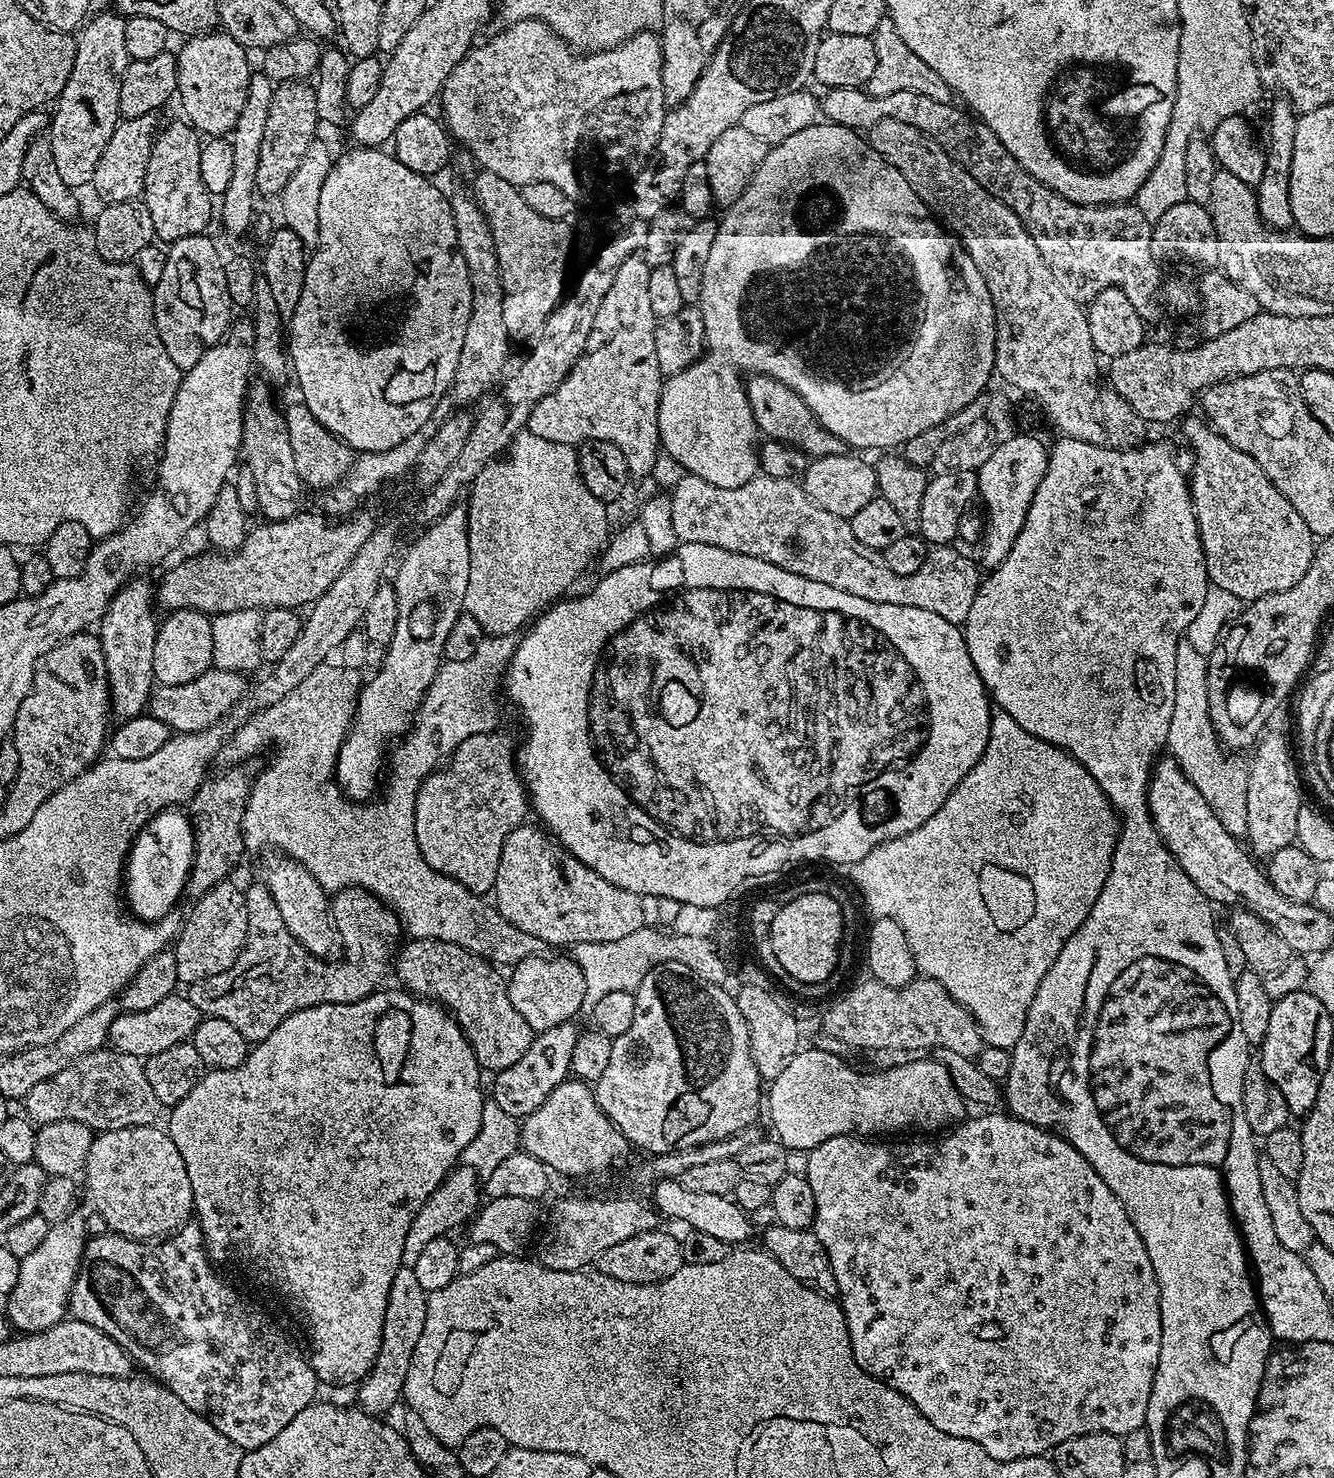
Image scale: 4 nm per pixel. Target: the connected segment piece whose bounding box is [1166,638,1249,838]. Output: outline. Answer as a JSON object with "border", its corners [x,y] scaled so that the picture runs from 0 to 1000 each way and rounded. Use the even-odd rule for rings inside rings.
{"border":[[[886,432],[880,440],[880,484],[877,485],[877,497],[874,509],[885,516],[885,520],[898,532],[901,540],[907,543],[907,548],[913,551],[913,556],[919,559],[923,566],[930,567],[935,564],[934,535],[936,518],[929,514],[915,503],[907,488],[907,467],[906,466],[906,445],[897,439],[892,432]]]}

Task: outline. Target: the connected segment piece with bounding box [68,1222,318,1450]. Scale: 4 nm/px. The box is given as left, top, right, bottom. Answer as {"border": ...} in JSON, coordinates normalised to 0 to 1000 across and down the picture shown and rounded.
{"border":[[[142,827],[134,832],[131,835],[121,838],[120,844],[114,840],[106,839],[99,839],[96,836],[88,836],[86,834],[79,833],[79,836],[70,836],[63,844],[63,853],[60,855],[60,861],[57,863],[57,867],[54,871],[54,875],[51,879],[51,884],[53,890],[61,894],[67,894],[67,897],[73,897],[78,903],[82,903],[90,911],[94,912],[96,917],[103,924],[109,926],[107,928],[112,932],[116,932],[123,938],[127,940],[131,945],[142,954],[145,954],[149,958],[154,958],[159,964],[169,973],[172,973],[174,977],[178,977],[181,981],[199,978],[202,973],[205,973],[214,965],[223,957],[226,957],[229,951],[232,951],[238,947],[237,939],[238,934],[234,926],[233,919],[228,917],[216,907],[216,904],[200,890],[198,888],[194,888],[186,880],[182,880],[163,861],[161,861],[160,853],[156,849],[156,846],[153,843],[153,835],[149,827]]]}

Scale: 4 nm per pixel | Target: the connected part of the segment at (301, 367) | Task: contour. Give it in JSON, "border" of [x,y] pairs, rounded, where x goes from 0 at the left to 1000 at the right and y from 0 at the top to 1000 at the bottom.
{"border":[[[264,99],[264,101],[262,101],[262,101],[262,101],[262,103],[258,103],[258,104],[256,104],[256,104],[256,104],[256,106],[255,106],[255,106],[254,106],[254,105],[253,105],[253,106],[252,106],[252,106],[251,106],[251,108],[250,108],[250,109],[249,109],[249,114],[248,114],[248,114],[247,114],[247,115],[247,115],[247,117],[246,117],[246,118],[244,118],[244,123],[243,123],[243,124],[242,124],[242,125],[241,125],[241,131],[240,131],[240,132],[239,132],[239,136],[238,136],[238,164],[238,164],[238,165],[237,165],[237,167],[236,167],[236,168],[235,168],[235,170],[235,170],[235,171],[234,171],[234,171],[233,171],[233,173],[232,173],[232,173],[231,173],[231,174],[230,174],[230,179],[229,179],[229,180],[229,180],[229,191],[228,191],[228,191],[227,191],[227,193],[226,193],[226,200],[226,200],[226,202],[225,202],[225,202],[224,202],[224,204],[223,204],[223,207],[223,207],[223,209],[222,209],[222,210],[220,210],[220,212],[220,212],[220,215],[219,215],[219,217],[218,217],[218,219],[217,219],[217,220],[217,220],[217,221],[216,221],[216,221],[215,221],[215,223],[214,223],[214,235],[215,235],[215,236],[216,236],[216,240],[217,240],[217,242],[217,242],[217,249],[218,249],[218,251],[219,251],[219,252],[220,252],[220,252],[220,252],[220,257],[221,257],[221,254],[222,254],[222,260],[223,260],[223,261],[223,261],[223,262],[225,262],[225,268],[224,268],[224,270],[225,270],[225,271],[226,271],[226,271],[226,271],[226,272],[227,272],[227,273],[229,273],[229,274],[229,274],[229,275],[230,275],[230,276],[231,276],[231,277],[232,277],[232,277],[232,277],[232,279],[233,279],[233,279],[234,279],[234,280],[235,280],[235,281],[236,281],[236,282],[237,282],[237,283],[238,283],[238,286],[239,286],[239,286],[240,286],[240,287],[241,287],[241,288],[241,288],[241,288],[244,288],[244,291],[247,291],[247,294],[250,294],[250,294],[251,294],[251,295],[252,295],[252,296],[253,296],[253,296],[254,296],[254,298],[255,298],[255,298],[256,298],[256,299],[256,299],[256,300],[257,300],[257,300],[259,300],[259,301],[261,301],[261,302],[262,302],[262,303],[263,303],[263,304],[265,304],[265,304],[266,304],[266,305],[267,305],[267,306],[268,306],[268,306],[271,306],[271,306],[289,306],[289,305],[289,305],[289,304],[292,304],[292,304],[293,304],[293,303],[295,303],[295,302],[295,302],[295,302],[298,302],[298,301],[299,301],[299,300],[301,300],[301,300],[304,300],[304,299],[306,299],[306,298],[308,298],[308,297],[307,297],[307,296],[308,296],[308,295],[309,295],[309,294],[310,294],[310,294],[311,294],[311,292],[312,292],[312,292],[313,292],[313,291],[314,291],[314,290],[318,290],[318,289],[319,289],[319,288],[320,288],[320,287],[321,287],[321,283],[322,283],[322,283],[323,283],[323,281],[324,281],[324,281],[325,281],[325,280],[326,280],[326,279],[327,279],[327,273],[328,273],[328,272],[329,272],[329,271],[330,271],[330,270],[331,270],[331,269],[332,269],[332,268],[333,268],[333,270],[334,270],[334,269],[335,269],[335,268],[336,268],[336,267],[337,267],[337,265],[337,265],[337,263],[338,263],[338,261],[339,261],[339,256],[340,256],[340,256],[340,256],[340,253],[341,253],[341,252],[342,252],[342,251],[343,251],[343,250],[343,250],[343,240],[346,240],[346,229],[349,229],[349,218],[351,218],[351,217],[352,217],[352,217],[352,217],[352,210],[353,210],[353,209],[354,209],[354,200],[353,200],[353,199],[352,199],[352,188],[352,188],[352,187],[351,187],[351,183],[350,183],[350,183],[349,183],[349,177],[349,177],[349,177],[348,177],[348,175],[347,175],[347,175],[346,175],[346,172],[346,172],[346,171],[345,171],[345,169],[344,169],[344,168],[343,168],[343,166],[342,166],[342,156],[341,156],[341,156],[340,156],[340,147],[340,147],[340,147],[339,147],[339,139],[338,139],[338,137],[337,137],[337,135],[337,135],[337,133],[336,133],[336,133],[335,133],[335,132],[334,132],[334,133],[332,133],[332,131],[331,131],[331,131],[330,131],[330,127],[329,127],[329,126],[328,126],[328,125],[327,125],[327,124],[324,124],[324,124],[327,124],[327,123],[325,123],[325,122],[324,122],[324,122],[323,122],[323,121],[322,121],[322,120],[319,120],[319,119],[317,119],[317,118],[316,118],[316,118],[313,118],[313,117],[313,117],[313,116],[311,116],[311,116],[310,116],[310,115],[304,115],[304,112],[301,112],[301,110],[298,110],[298,109],[298,109],[298,108],[297,108],[297,106],[296,106],[296,106],[295,106],[295,105],[294,105],[294,104],[293,104],[293,102],[291,102],[291,101],[286,101],[286,101],[285,101],[285,100],[274,100],[274,99],[272,99],[272,99]]]}

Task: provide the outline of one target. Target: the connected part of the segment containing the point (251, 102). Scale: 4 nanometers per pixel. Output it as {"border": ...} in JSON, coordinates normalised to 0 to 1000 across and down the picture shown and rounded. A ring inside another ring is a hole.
{"border":[[[193,47],[189,50],[185,58],[184,71],[181,72],[178,81],[171,92],[175,99],[175,118],[165,133],[163,147],[166,147],[167,153],[175,158],[184,158],[192,145],[190,134],[192,135],[193,132],[194,102],[196,101],[197,89],[199,88],[200,78],[202,77],[205,60],[205,55],[197,48]]]}

